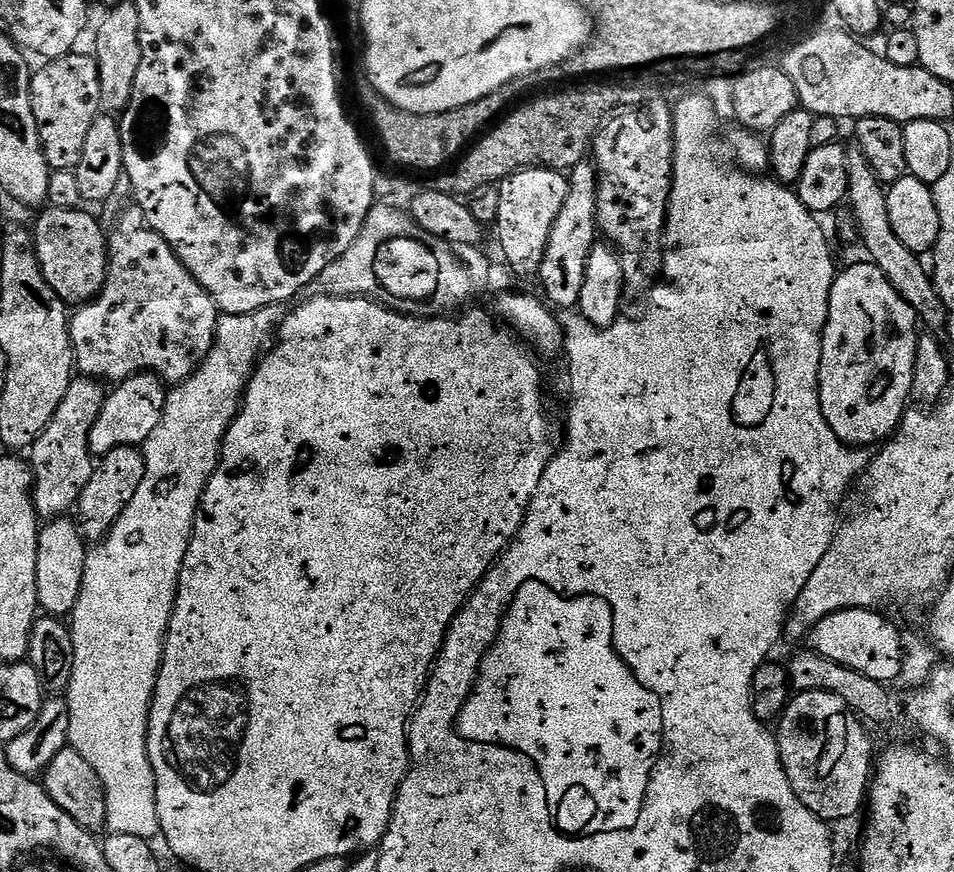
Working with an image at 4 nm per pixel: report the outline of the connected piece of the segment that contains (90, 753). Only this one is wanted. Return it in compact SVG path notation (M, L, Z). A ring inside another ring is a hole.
M273 306L250 314L221 315L219 322L216 324L216 340L212 343L210 354L206 354L206 358L200 363L198 370L189 380L181 380L179 384L169 391L168 401L162 410L162 422L158 422L158 426L154 426L154 434L150 434L150 438L142 445L144 461L146 462L146 474L142 478L142 486L138 486L138 494L134 494L134 498L130 498L130 506L126 506L126 510L122 510L118 522L114 522L114 526L109 530L107 538L99 541L89 551L86 558L86 566L82 574L82 590L78 594L78 602L74 606L70 617L70 631L74 642L74 670L70 674L70 682L66 689L66 699L70 710L68 742L75 752L82 754L82 758L86 758L86 762L90 762L90 766L94 766L94 774L98 774L98 778L102 782L106 794L107 831L111 834L134 834L134 838L142 838L149 842L155 841L160 836L156 779L154 778L154 770L150 766L150 754L148 753L148 715L152 709L152 695L156 689L160 663L164 657L164 640L168 637L168 623L172 617L176 591L180 585L182 562L186 558L186 550L190 546L192 527L196 521L196 511L200 509L200 499L214 474L214 470L218 466L220 454L224 451L224 436L228 433L228 427L232 424L233 418L240 411L244 392L248 388L248 383L256 370L256 365L260 363L266 349L273 343L274 337L277 335L278 325L282 319L282 312L280 311L279 307Z

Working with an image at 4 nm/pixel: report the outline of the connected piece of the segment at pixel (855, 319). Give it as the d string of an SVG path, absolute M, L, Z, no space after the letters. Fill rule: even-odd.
M863 263L852 264L845 272L843 269L836 273L836 281L832 283L832 289L830 290L830 306L828 307L828 317L826 318L824 337L822 338L822 354L820 355L820 409L830 426L830 430L834 430L834 434L845 446L851 446L856 450L864 450L867 444L877 443L876 445L879 445L881 442L887 441L900 427L900 420L909 407L912 395L911 382L914 378L915 350L918 339L918 331L916 332L918 317L914 309L901 298L898 290L894 290L894 286L890 286L886 274L882 274L882 270L878 270L876 264Z

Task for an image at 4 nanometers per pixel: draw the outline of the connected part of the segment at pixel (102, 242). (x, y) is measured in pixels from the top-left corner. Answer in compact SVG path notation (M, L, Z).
M45 207L36 220L32 241L36 243L36 257L42 274L69 306L79 306L93 300L102 290L108 273L108 236L99 222L80 208Z

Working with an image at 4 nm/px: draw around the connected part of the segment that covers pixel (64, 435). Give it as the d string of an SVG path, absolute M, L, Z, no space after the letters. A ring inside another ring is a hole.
M91 378L73 379L72 385L66 390L66 398L62 398L62 406L58 406L58 410L54 410L54 418L50 418L50 426L46 426L46 430L42 430L39 438L32 443L32 501L41 521L67 517L80 501L82 490L86 490L86 482L90 482L94 467L94 457L90 450L90 430L94 430L94 422L102 410L105 395L106 388L101 381Z

